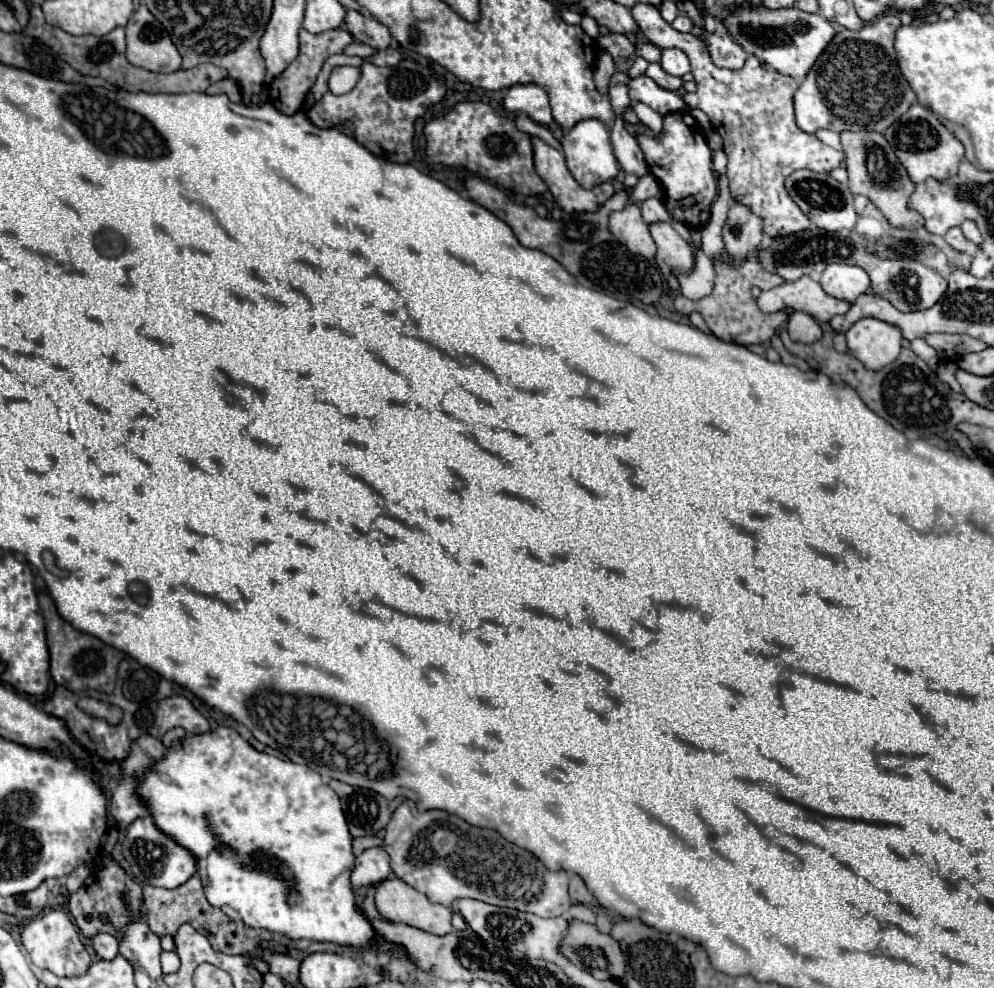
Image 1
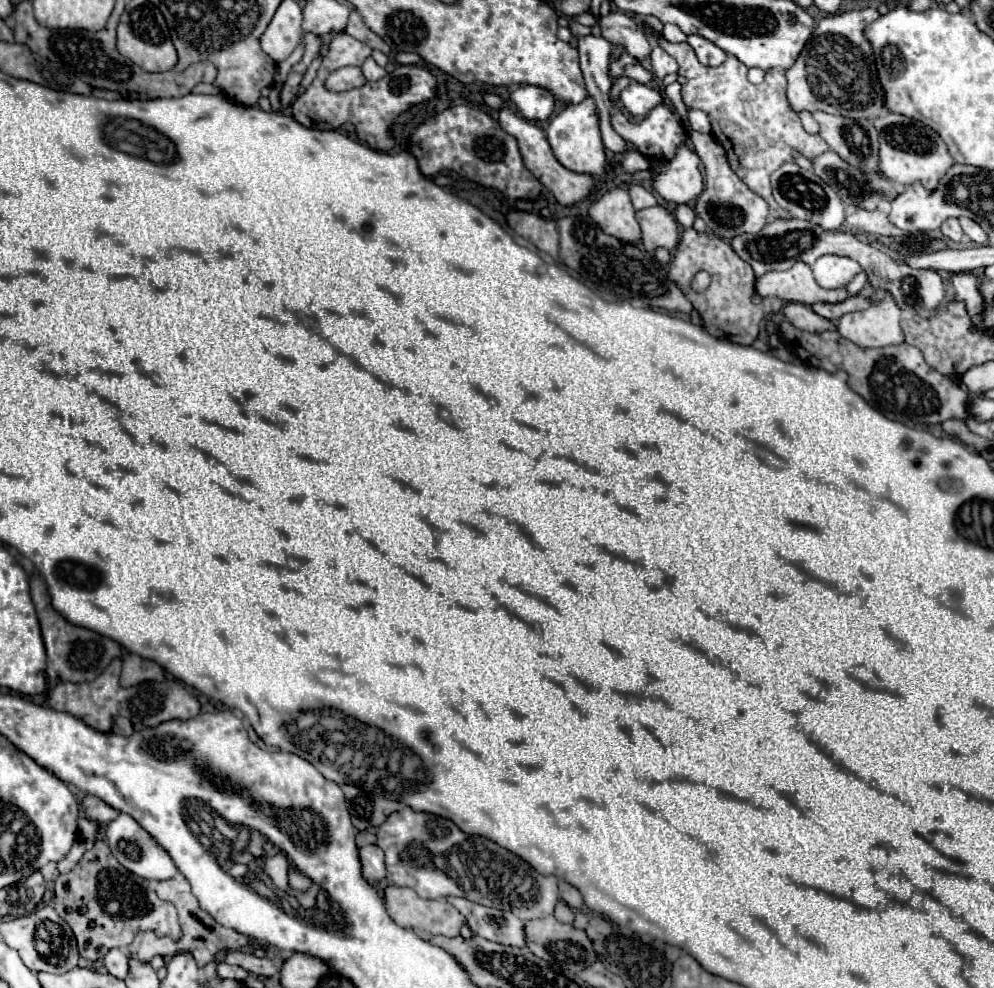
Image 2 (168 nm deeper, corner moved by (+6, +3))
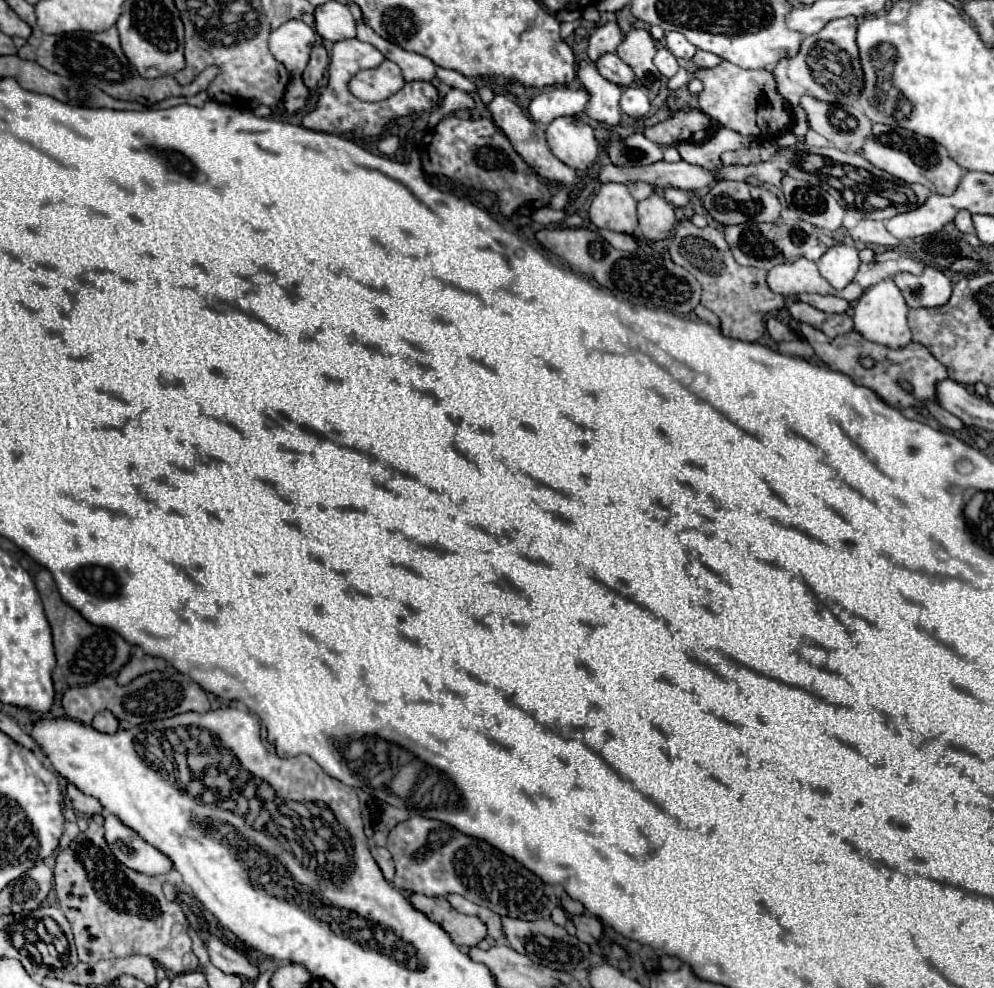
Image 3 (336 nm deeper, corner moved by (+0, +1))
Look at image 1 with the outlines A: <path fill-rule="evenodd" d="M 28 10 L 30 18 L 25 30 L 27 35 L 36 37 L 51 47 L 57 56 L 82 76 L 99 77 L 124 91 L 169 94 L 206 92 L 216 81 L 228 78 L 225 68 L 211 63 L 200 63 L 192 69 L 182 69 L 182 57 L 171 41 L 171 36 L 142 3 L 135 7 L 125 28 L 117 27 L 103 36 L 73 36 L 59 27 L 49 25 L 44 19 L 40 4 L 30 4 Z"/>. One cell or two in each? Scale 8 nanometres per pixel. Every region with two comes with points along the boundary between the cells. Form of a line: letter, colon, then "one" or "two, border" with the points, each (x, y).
A: two, border (124, 28), (124, 53), (133, 64), (161, 72), (181, 68)

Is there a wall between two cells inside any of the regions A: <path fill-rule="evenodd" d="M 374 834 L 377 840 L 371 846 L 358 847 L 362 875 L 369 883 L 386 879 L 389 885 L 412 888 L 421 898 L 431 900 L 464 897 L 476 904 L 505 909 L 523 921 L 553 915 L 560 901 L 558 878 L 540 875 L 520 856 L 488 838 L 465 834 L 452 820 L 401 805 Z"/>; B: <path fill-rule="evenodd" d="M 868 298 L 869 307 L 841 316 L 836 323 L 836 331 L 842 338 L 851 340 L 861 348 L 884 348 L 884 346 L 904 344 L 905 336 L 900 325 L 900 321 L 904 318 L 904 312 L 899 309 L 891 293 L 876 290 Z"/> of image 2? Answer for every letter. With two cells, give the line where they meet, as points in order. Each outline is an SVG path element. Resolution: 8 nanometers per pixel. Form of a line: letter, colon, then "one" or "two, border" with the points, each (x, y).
A: two, border (374, 842), (383, 853), (386, 878)
B: one

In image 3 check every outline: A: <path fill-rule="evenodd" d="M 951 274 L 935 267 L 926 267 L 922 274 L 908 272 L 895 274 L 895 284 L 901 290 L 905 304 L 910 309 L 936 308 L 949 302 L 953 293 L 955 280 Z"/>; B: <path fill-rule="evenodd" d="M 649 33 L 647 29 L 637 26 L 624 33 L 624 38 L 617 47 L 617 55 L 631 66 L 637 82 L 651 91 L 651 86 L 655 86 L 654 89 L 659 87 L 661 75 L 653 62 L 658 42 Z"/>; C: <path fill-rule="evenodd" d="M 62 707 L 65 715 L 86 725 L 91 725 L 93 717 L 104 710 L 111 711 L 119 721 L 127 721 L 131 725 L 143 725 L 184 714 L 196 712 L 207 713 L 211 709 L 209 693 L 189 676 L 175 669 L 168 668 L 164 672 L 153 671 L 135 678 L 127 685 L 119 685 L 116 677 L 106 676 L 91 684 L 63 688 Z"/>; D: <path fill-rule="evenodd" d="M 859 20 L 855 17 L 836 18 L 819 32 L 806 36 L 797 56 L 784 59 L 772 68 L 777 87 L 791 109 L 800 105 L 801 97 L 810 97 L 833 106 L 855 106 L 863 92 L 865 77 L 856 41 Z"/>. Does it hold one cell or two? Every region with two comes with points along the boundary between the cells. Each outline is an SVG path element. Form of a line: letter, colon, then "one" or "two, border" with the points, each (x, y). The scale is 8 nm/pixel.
A: one
B: one
C: one
D: one

